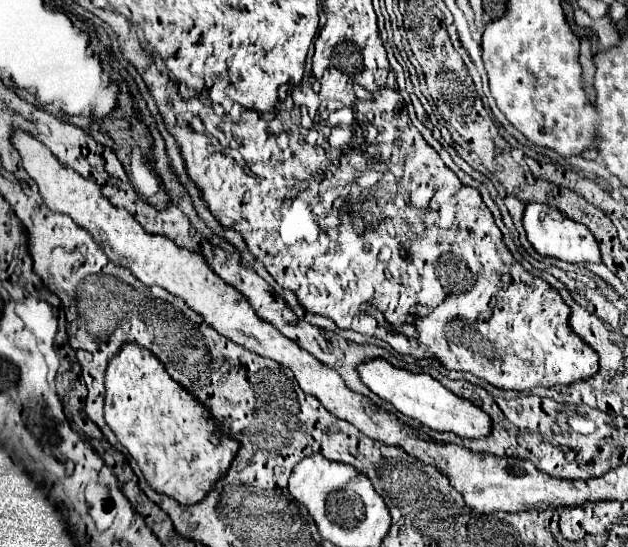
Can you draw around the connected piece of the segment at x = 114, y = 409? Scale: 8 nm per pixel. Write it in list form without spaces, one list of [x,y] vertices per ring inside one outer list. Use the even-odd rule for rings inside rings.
[[[123,343],[105,371],[105,421],[129,449],[147,483],[189,507],[205,499],[225,475],[239,443],[221,435],[211,411],[169,377],[161,361],[137,343]]]

